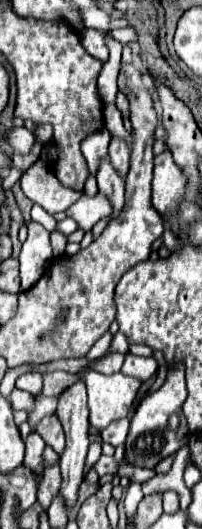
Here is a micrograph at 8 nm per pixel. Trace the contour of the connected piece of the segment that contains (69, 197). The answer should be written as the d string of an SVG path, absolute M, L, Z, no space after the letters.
M37 160L21 178L23 194L33 202L39 204L47 214L65 212L83 194L63 186L57 176L53 174L53 166Z

